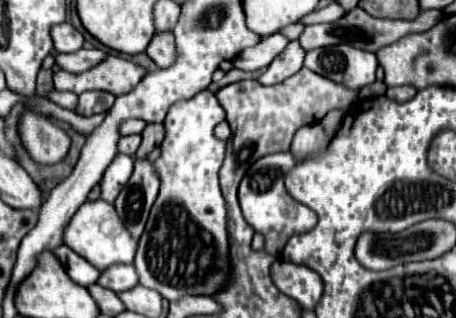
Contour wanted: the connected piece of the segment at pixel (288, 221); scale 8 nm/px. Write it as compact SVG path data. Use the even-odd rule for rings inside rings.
M291 151L265 155L247 169L247 173L239 185L239 203L243 209L243 217L255 231L259 231L265 237L265 251L273 257L279 257L279 253L283 251L283 247L291 235L305 233L305 231L313 229L317 223L317 215L309 207L297 203L285 189L285 183L283 183L285 175L297 163L299 161L293 157Z

